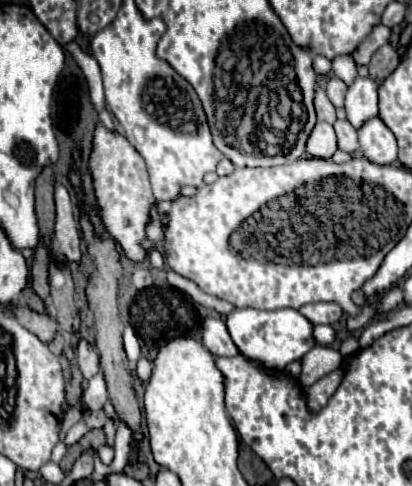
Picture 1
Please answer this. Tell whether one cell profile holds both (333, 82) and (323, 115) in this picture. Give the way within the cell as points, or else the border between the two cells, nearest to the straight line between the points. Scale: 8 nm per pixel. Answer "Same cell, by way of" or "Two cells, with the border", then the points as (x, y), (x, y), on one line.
Two cells, with the border (323, 86), (326, 90), (326, 93), (328, 94), (328, 97), (330, 98), (330, 101), (332, 101), (334, 107), (338, 109)

